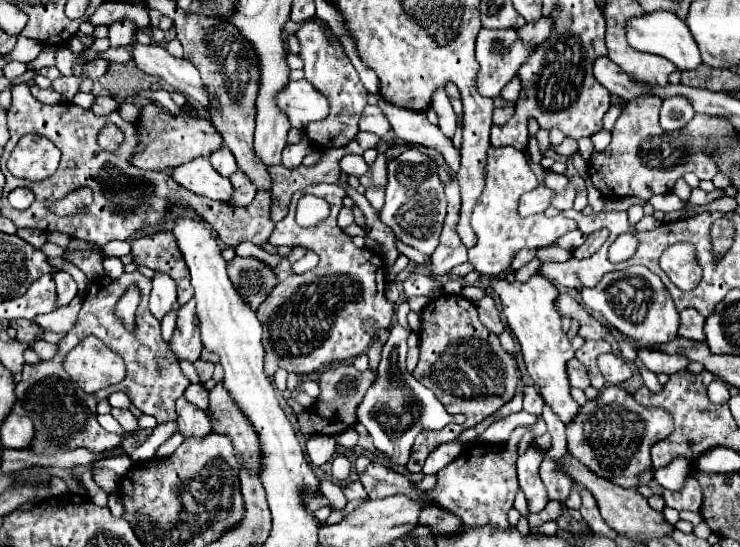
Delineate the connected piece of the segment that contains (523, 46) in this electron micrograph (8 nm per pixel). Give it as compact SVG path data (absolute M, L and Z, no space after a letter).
M481 29L477 35L477 63L481 65L477 75L477 87L479 93L485 97L497 97L501 89L517 75L519 67L529 59L529 55L535 51L531 43L523 43L519 39L517 29Z

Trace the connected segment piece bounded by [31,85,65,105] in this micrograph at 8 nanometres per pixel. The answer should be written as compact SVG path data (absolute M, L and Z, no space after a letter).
M31 85L31 93L33 93L33 97L35 99L39 99L41 103L51 103L51 105L55 105L55 103L63 103L65 99L59 95L59 93L55 93L55 89L41 89L41 87L37 87L37 85Z

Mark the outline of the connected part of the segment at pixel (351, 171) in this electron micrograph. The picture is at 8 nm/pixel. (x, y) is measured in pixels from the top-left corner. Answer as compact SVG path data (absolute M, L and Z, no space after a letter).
M345 155L341 161L339 161L339 165L341 165L341 169L347 173L347 175L353 175L353 177L361 177L361 175L365 175L367 173L367 169L369 169L369 165L363 161L363 157L361 155Z

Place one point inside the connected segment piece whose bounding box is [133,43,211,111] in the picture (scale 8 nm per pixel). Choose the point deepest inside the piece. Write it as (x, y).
(153, 59)

